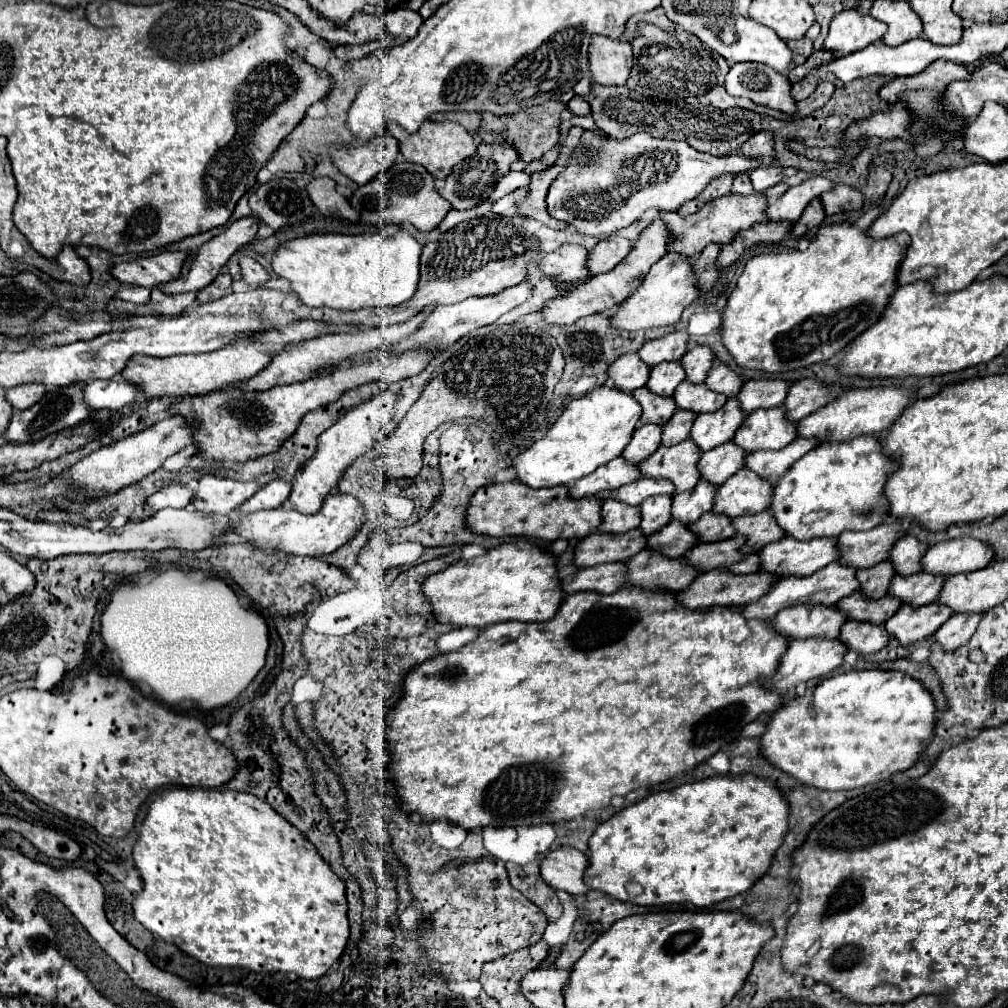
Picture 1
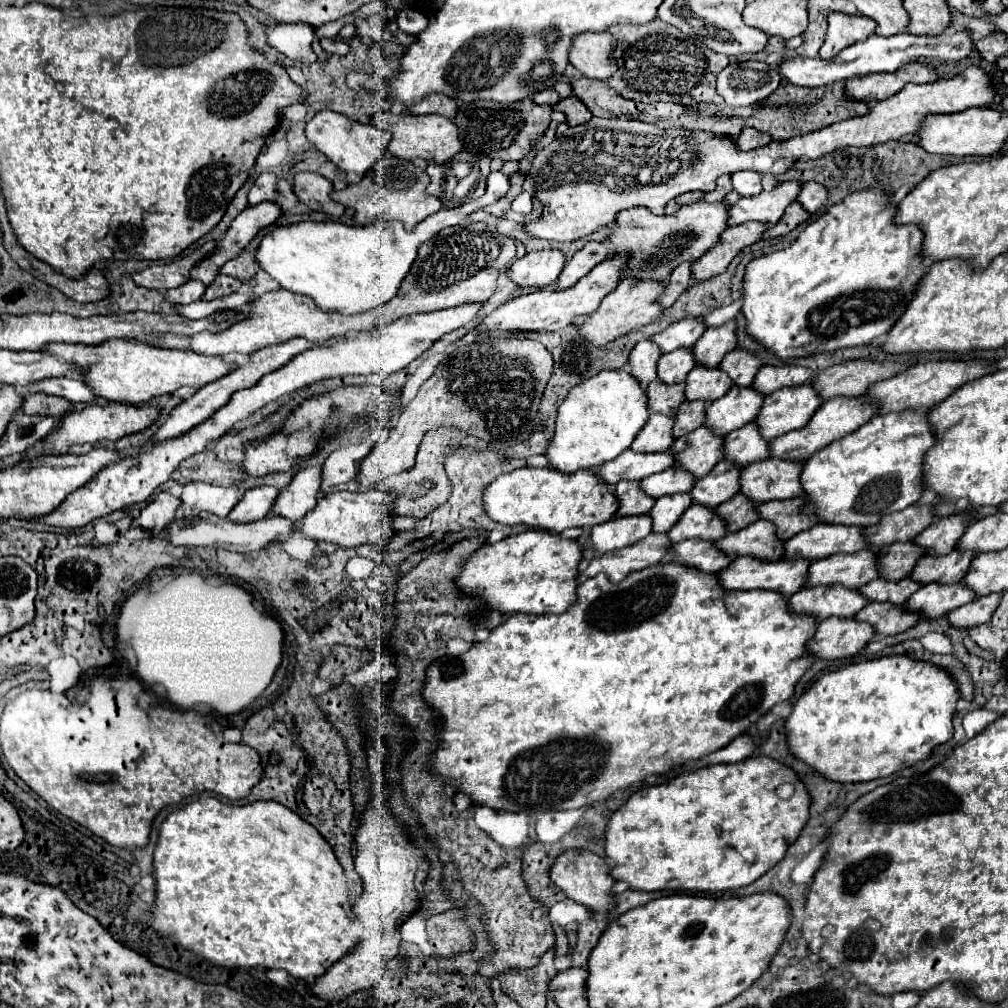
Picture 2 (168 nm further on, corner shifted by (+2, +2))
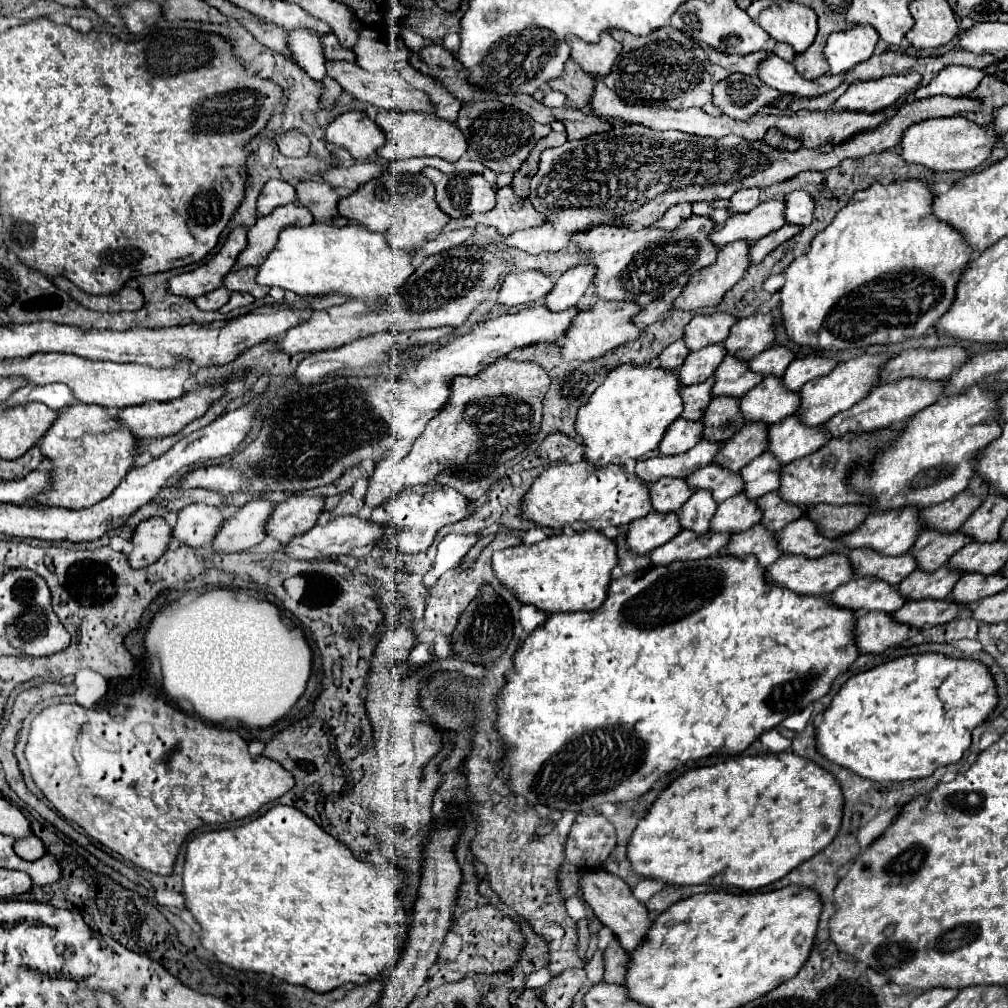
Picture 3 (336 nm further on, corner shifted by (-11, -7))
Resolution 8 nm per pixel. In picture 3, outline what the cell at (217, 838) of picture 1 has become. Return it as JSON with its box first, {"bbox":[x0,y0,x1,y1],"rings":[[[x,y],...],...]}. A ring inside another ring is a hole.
{"bbox":[184,806,408,992],"rings":[[[274,806],[264,816],[256,818],[240,828],[204,832],[204,834],[196,836],[192,842],[188,842],[188,856],[186,856],[186,864],[184,864],[184,898],[186,898],[186,908],[194,914],[194,918],[198,920],[198,924],[202,928],[200,930],[202,946],[206,950],[214,952],[220,962],[224,962],[236,970],[272,974],[274,978],[278,978],[282,982],[306,986],[314,992],[330,992],[348,982],[366,984],[370,980],[376,980],[376,978],[380,978],[382,972],[396,966],[396,962],[402,956],[404,946],[406,946],[406,932],[408,932],[408,916],[406,914],[408,912],[404,908],[404,902],[400,898],[400,892],[398,892],[392,872],[386,868],[386,878],[382,880],[382,874],[374,866],[358,860],[346,844],[332,838],[312,818],[308,818],[306,814],[302,814],[300,810],[290,808],[290,806]]]}

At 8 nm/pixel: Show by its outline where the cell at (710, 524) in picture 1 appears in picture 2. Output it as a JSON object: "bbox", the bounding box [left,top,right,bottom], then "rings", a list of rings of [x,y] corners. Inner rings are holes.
{"bbox":[715,493,759,533],"rings":[[[737,493],[729,501],[715,507],[715,513],[725,521],[725,527],[729,533],[735,533],[735,531],[739,531],[759,519],[755,513],[755,503],[751,503],[741,493]]]}

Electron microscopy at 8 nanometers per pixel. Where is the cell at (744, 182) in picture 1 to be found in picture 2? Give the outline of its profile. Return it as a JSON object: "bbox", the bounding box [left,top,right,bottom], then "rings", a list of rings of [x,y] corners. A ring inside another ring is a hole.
{"bbox":[705,175,733,201],"rings":[[[721,175],[721,177],[719,177],[717,187],[705,195],[705,201],[721,201],[729,191],[733,191],[731,175]]]}

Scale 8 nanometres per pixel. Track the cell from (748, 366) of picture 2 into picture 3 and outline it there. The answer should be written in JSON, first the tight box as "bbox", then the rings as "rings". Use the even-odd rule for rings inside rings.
{"bbox":[750,346,794,376],"rings":[[[772,346],[750,360],[750,368],[764,376],[784,376],[788,364],[794,360],[794,352],[786,346]]]}

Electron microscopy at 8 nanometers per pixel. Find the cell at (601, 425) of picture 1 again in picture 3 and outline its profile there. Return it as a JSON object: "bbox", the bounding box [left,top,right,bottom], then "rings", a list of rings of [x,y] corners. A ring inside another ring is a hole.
{"bbox":[576,364,684,466],"rings":[[[626,364],[610,370],[604,384],[578,410],[576,432],[586,446],[586,460],[594,466],[622,466],[628,458],[640,458],[658,448],[666,428],[684,410],[680,386],[682,382],[678,370],[666,370],[652,364]]]}

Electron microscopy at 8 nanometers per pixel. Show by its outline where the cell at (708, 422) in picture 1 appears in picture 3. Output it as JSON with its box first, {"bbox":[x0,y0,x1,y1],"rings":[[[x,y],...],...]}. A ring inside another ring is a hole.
{"bbox":[740,376,800,424],"rings":[[[766,376],[754,390],[740,398],[740,408],[746,422],[764,420],[766,424],[780,422],[792,416],[800,406],[800,392],[792,392],[782,384],[782,378]]]}

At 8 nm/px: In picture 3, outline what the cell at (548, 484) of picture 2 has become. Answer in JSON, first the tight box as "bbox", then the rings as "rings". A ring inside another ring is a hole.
{"bbox":[522,460,652,532],"rings":[[[588,460],[578,464],[552,464],[542,472],[524,496],[522,504],[524,518],[550,528],[572,528],[576,532],[594,528],[604,530],[606,526],[630,524],[648,512],[652,512],[650,486],[636,474],[624,472],[622,466],[596,468]]]}

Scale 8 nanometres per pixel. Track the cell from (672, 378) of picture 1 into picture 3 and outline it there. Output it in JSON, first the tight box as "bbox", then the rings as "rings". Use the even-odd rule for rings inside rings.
{"bbox":[680,344,726,384],"rings":[[[710,344],[698,352],[690,352],[684,366],[680,368],[682,384],[698,384],[710,378],[726,356],[726,348],[722,344]]]}

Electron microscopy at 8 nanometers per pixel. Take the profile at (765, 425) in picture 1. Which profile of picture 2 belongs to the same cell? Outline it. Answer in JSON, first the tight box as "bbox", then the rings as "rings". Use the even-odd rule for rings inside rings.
{"bbox":[755,383,821,441],"rings":[[[807,383],[793,389],[779,389],[765,397],[755,417],[759,435],[765,441],[771,441],[789,431],[803,429],[819,405],[821,401],[817,401],[817,393],[813,393]]]}

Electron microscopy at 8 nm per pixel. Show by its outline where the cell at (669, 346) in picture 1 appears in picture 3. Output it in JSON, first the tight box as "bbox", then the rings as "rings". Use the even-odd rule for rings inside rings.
{"bbox":[686,312,736,350],"rings":[[[726,312],[694,316],[686,328],[686,344],[690,350],[700,350],[708,344],[718,344],[728,338],[728,330],[736,322],[736,316]]]}

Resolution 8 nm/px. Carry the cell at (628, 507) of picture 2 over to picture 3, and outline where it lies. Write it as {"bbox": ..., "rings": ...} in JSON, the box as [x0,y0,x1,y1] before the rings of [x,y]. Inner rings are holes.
{"bbox":[650,478,694,512],"rings":[[[660,478],[650,488],[650,500],[656,512],[678,512],[694,490],[682,478]]]}

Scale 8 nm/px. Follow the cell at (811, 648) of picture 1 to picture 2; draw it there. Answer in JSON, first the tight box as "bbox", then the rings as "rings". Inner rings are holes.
{"bbox":[805,617,873,661],"rings":[[[829,617],[829,621],[821,621],[817,625],[815,635],[807,641],[805,651],[809,657],[835,661],[843,657],[851,657],[861,651],[873,639],[873,631],[869,625],[857,625],[857,621],[837,621]]]}

